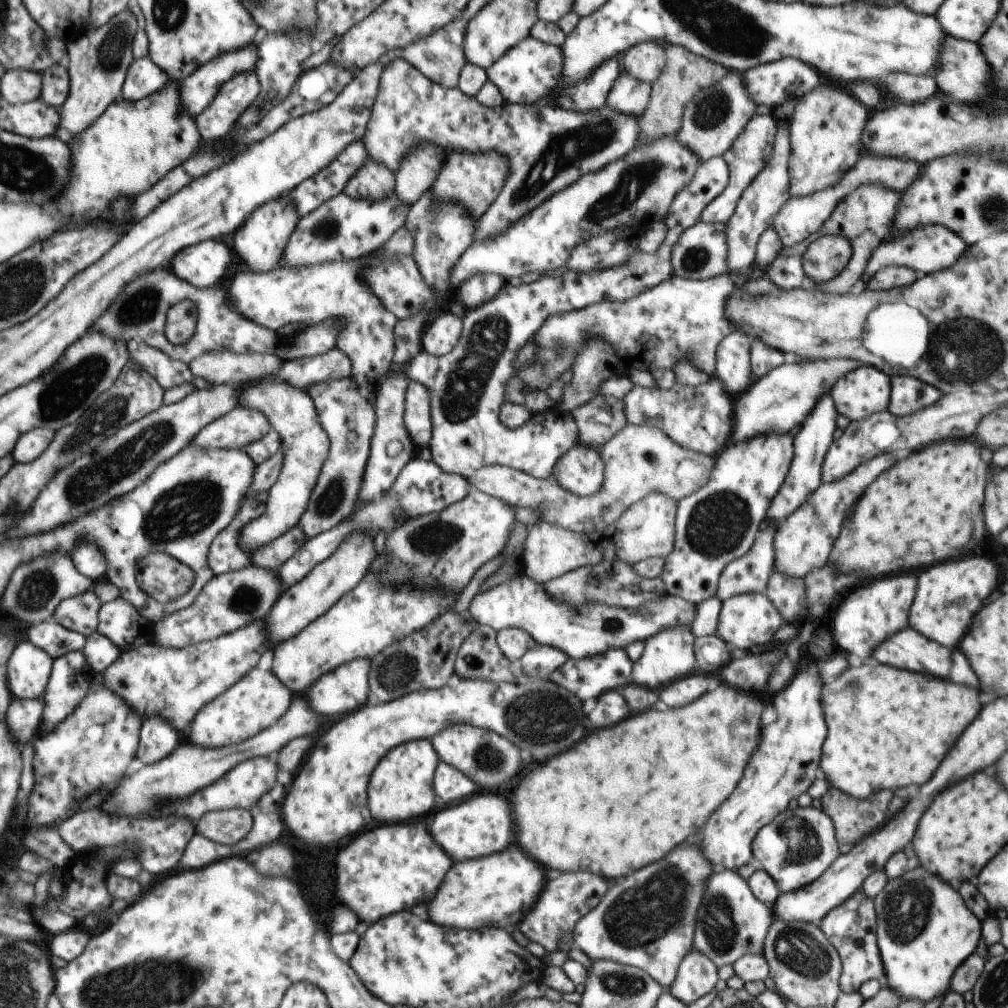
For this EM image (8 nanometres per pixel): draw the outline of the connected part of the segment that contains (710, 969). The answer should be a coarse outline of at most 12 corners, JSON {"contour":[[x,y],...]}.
{"contour":[[694,948],[680,962],[670,992],[685,1005],[708,994],[716,964]]}

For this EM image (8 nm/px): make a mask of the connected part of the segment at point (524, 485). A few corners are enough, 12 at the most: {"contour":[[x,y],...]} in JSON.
{"contour":[[628,422],[584,498],[504,465],[467,481],[540,522],[590,534],[652,492],[676,502],[716,460]]}

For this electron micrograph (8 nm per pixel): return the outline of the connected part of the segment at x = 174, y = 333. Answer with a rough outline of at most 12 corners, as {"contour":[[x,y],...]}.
{"contour":[[190,300],[171,306],[167,338],[176,345],[195,333],[198,316]]}

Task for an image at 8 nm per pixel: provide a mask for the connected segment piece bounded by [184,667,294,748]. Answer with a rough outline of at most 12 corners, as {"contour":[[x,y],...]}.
{"contour":[[256,667],[199,710],[184,741],[236,746],[276,724],[293,698]]}

